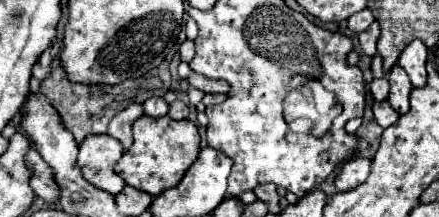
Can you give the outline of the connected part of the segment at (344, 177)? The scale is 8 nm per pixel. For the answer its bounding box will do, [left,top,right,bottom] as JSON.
[334,157,370,191]

